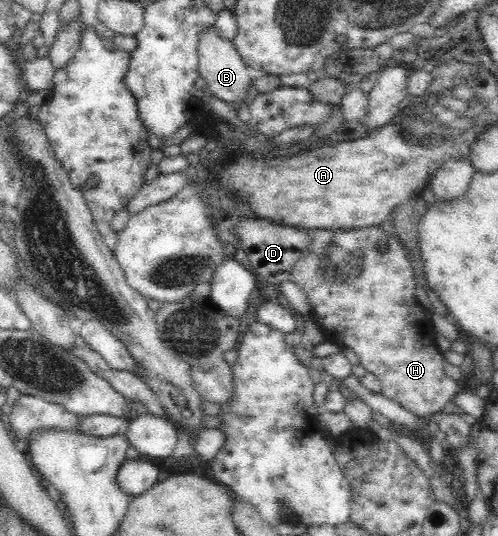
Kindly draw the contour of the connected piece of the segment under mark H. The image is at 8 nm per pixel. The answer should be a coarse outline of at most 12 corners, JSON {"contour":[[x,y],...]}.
{"contour":[[312,229],[290,281],[417,417],[459,392],[405,248]]}

